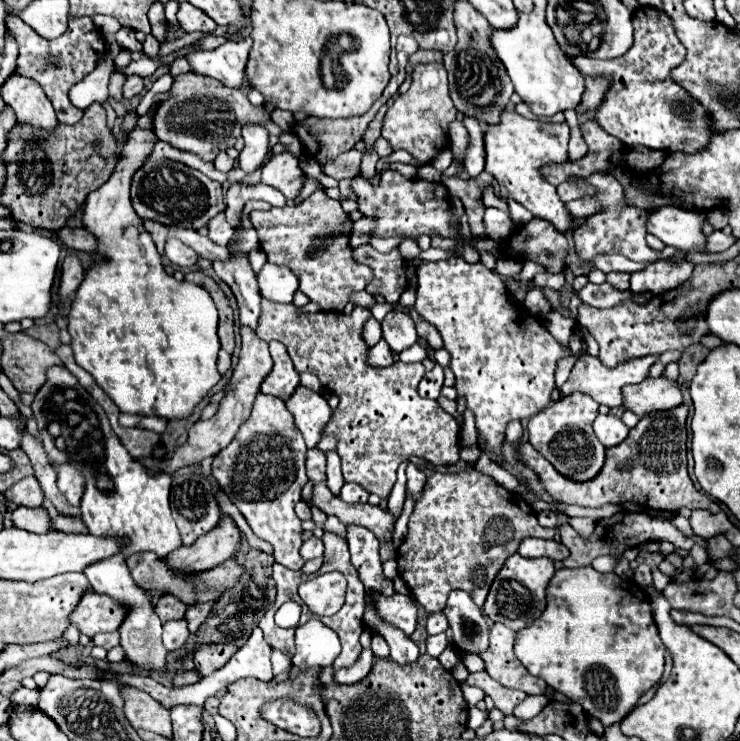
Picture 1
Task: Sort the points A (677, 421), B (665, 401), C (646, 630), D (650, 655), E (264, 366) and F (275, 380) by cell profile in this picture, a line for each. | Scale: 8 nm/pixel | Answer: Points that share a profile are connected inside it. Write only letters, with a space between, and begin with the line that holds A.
A
B
C D
E
F

